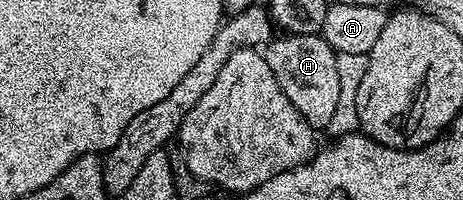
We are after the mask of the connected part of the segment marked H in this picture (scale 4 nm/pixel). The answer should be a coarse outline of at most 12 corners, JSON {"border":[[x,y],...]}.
{"border":[[320,34],[274,37],[263,54],[314,129],[339,105],[337,52]]}

